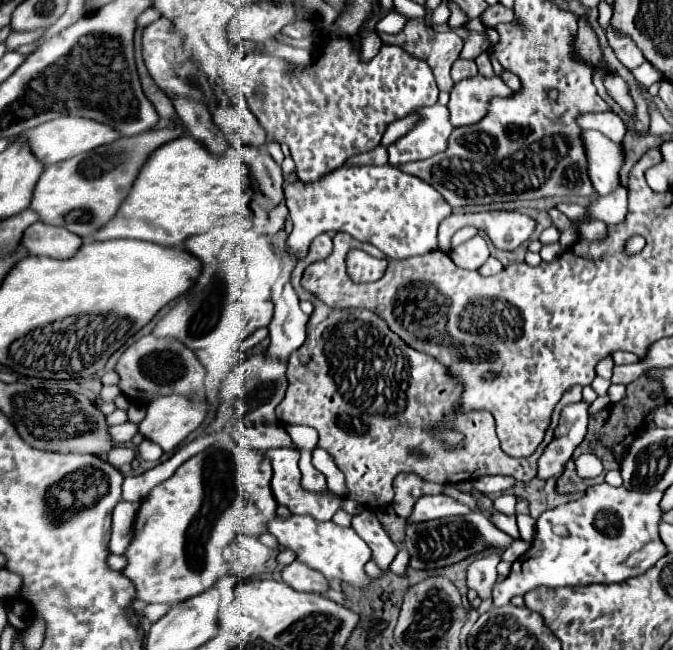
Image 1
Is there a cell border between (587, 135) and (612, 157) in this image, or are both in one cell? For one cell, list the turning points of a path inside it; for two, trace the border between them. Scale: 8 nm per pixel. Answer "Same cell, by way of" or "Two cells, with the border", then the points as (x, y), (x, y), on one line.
Same cell, by way of (600, 145)

